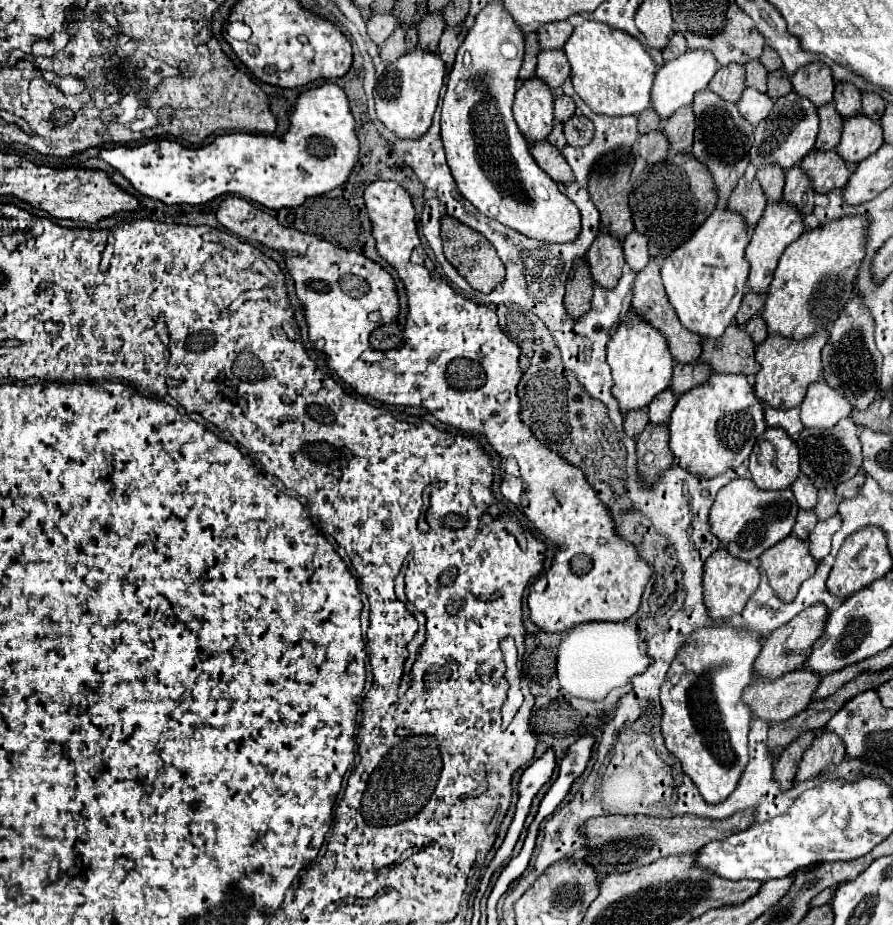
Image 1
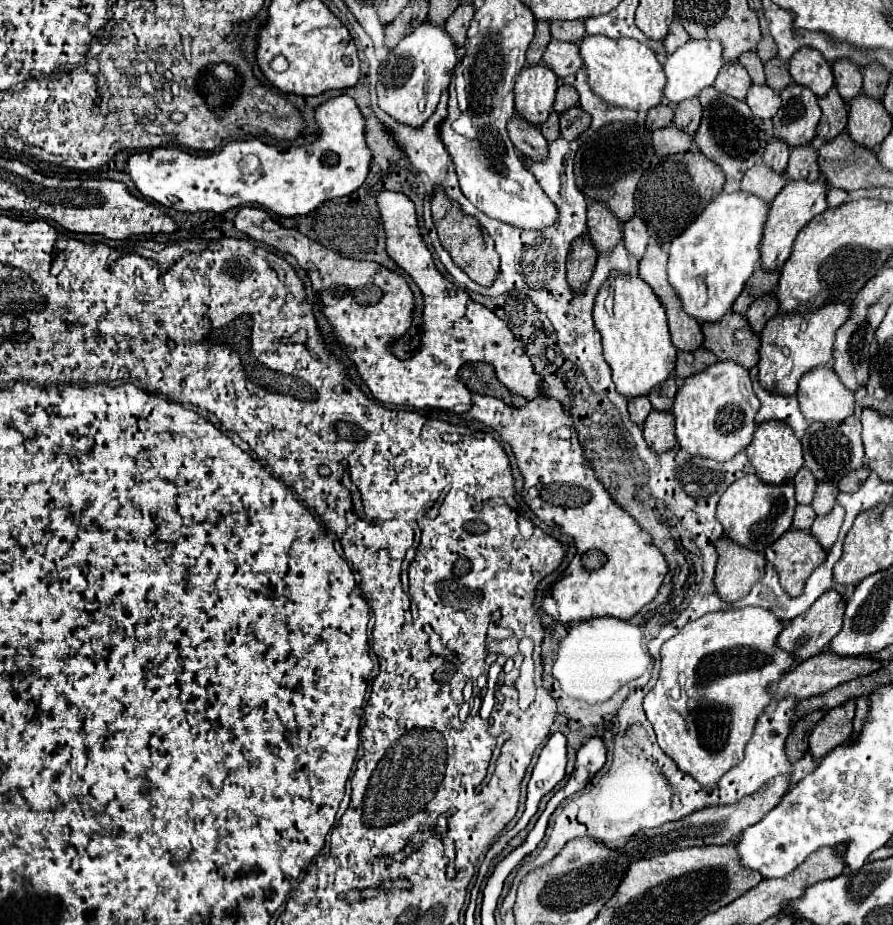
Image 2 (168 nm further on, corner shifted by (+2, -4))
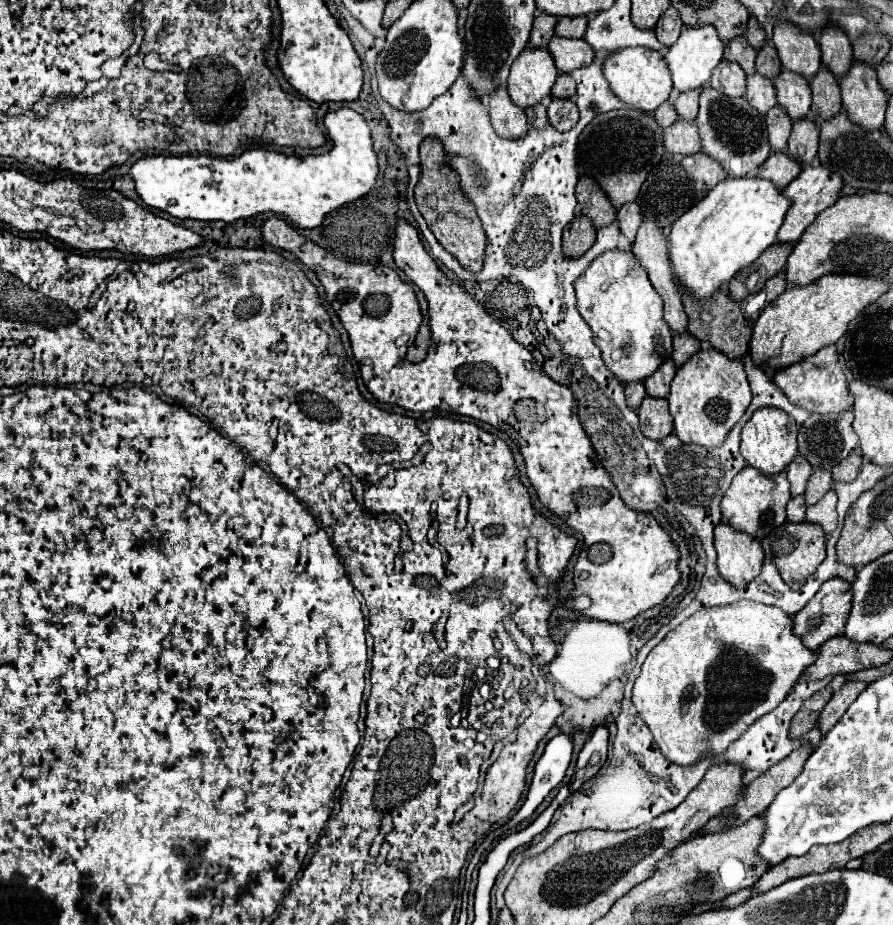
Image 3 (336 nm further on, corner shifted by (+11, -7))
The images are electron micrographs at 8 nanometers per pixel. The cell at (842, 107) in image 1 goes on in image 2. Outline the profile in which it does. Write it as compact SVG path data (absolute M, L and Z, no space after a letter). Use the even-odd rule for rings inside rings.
M838 59L832 65L832 71L834 71L836 87L844 97L844 101L850 101L854 95L862 91L862 73L858 65L854 65L850 59Z

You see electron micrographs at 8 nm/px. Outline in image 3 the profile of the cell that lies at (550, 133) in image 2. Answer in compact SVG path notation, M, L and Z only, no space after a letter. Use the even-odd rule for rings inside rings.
M543 104L529 108L527 110L527 122L531 128L545 128L547 126L547 108Z

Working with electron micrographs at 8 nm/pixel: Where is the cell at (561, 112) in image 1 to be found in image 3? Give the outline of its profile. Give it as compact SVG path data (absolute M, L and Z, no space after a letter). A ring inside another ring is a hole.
M559 74L559 78L553 84L551 90L551 98L559 98L559 100L569 100L575 96L575 82L569 74Z

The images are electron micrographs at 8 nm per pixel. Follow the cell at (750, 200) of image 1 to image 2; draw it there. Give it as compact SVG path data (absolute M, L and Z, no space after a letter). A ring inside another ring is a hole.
M758 161L752 169L746 171L746 177L742 179L740 189L758 193L764 201L774 201L774 197L782 191L784 185L786 185L786 177L782 173L776 173L772 167Z

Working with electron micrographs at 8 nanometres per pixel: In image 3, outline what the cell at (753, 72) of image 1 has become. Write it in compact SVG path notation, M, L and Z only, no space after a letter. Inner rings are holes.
M745 36L733 38L727 46L725 46L725 60L729 62L737 62L745 74L753 74L755 72L755 50L751 48L751 44L747 42Z

